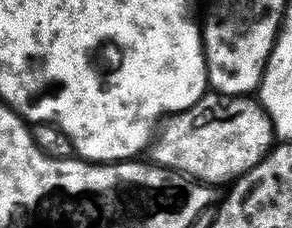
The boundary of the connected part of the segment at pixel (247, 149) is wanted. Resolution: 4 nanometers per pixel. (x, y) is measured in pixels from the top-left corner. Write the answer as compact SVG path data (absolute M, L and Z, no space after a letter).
M209 92L189 110L171 115L163 126L164 131L161 134L159 131L151 143L151 161L164 170L187 174L197 183L213 188L219 188L223 182L235 183L274 149L272 119L263 105L251 97L228 98L225 94Z

